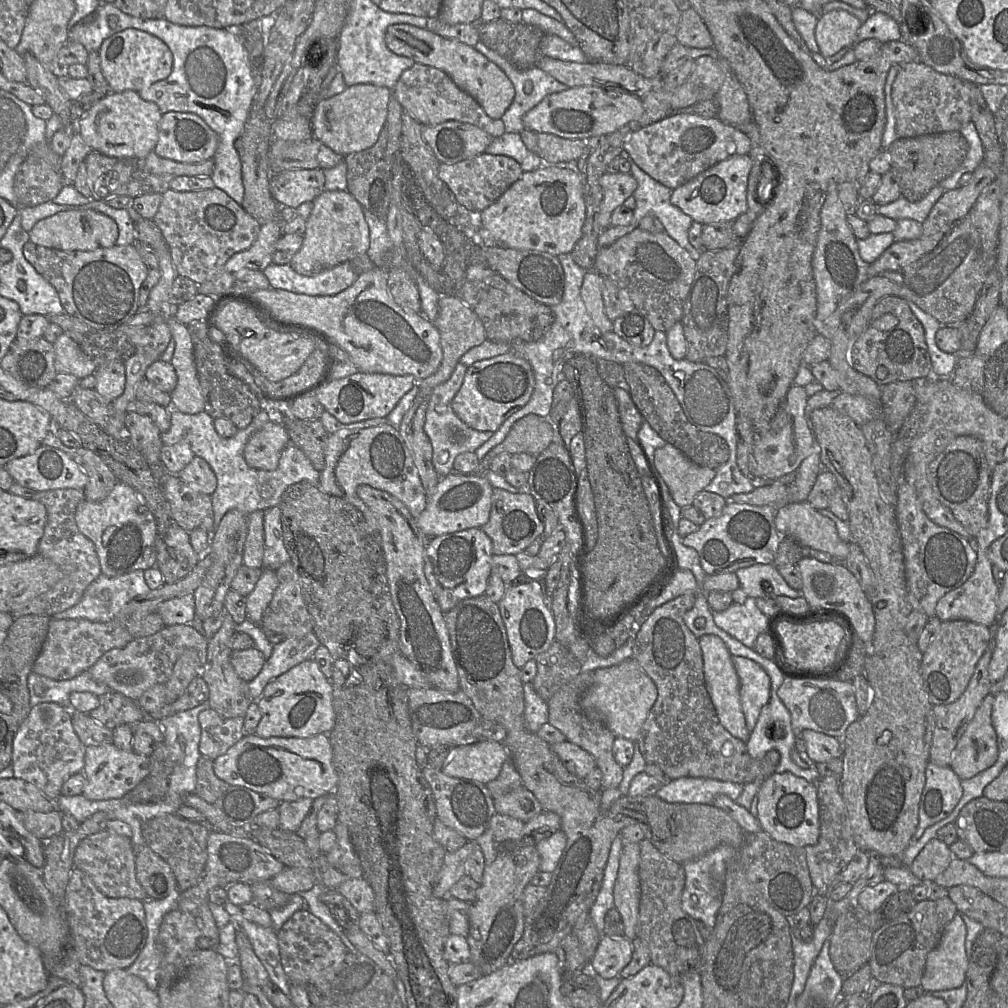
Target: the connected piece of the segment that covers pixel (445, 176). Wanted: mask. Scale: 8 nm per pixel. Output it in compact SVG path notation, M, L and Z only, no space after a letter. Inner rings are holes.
M482 153L454 164L440 163L439 178L453 192L456 200L468 213L479 214L492 205L524 173L511 157Z

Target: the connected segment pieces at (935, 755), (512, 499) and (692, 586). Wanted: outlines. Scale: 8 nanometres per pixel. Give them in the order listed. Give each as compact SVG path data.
M994 637L975 666L974 673L963 694L950 704L934 705L934 730L929 753L929 762L941 767L950 767L952 754L956 744L965 731L967 725L974 717L977 708L982 703L985 696L991 692L991 682L989 679L988 667L995 648Z
M494 488L489 520L480 529L490 538L494 555L517 555L542 534L544 525L537 515L536 502L529 492L511 493Z
M679 569L662 593L644 603L642 621L645 621L657 607L684 594L696 596L700 593L697 581L690 570Z

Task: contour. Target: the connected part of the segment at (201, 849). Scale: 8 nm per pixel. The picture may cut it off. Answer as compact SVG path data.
M163 814L143 822L141 833L145 845L169 864L176 878L177 888L181 892L198 884L207 860L209 830L206 827L178 814Z

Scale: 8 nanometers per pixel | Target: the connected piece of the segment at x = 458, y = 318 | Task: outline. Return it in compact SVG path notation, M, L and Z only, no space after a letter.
M441 295L438 300L438 315L434 322L440 333L440 345L443 358L439 368L431 376L418 381L420 389L433 390L447 381L463 354L475 346L482 344L487 338L484 326L474 310L453 295Z

